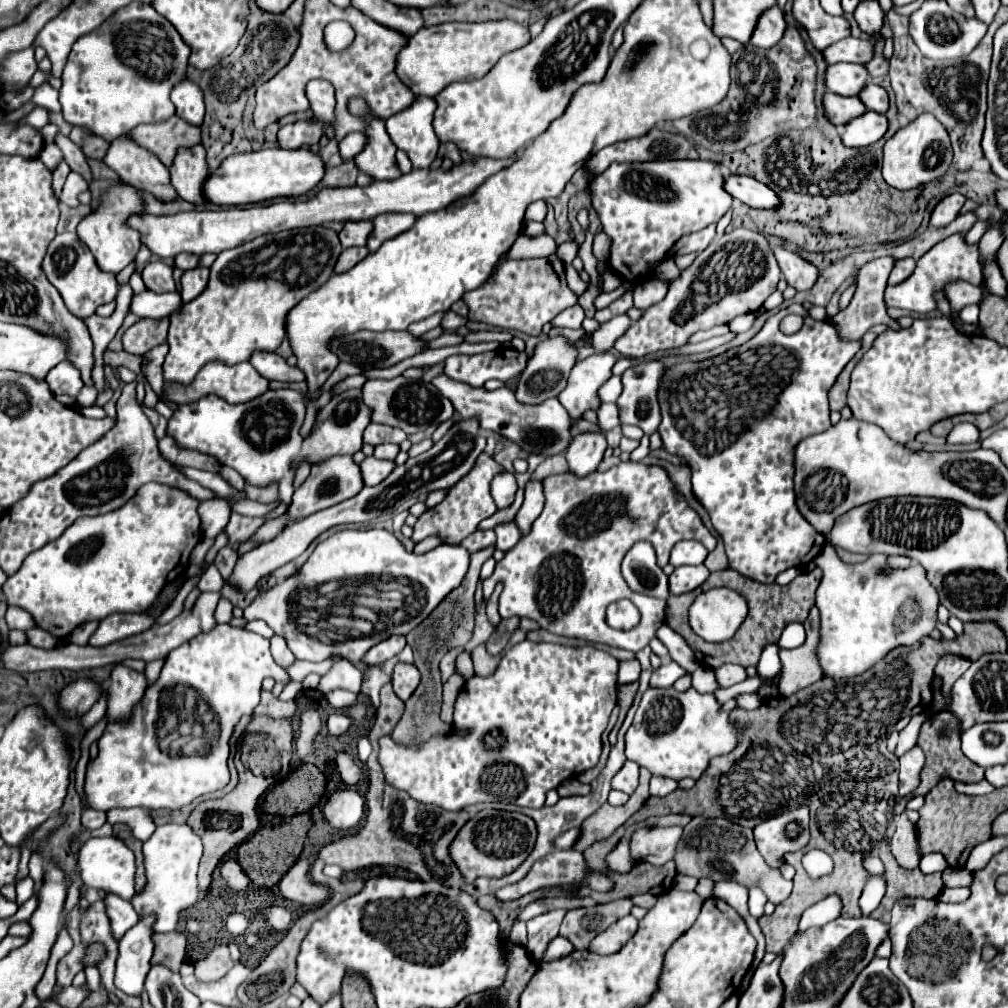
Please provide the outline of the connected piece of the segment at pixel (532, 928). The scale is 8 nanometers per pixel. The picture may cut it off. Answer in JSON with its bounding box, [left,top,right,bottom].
[526,910,566,964]

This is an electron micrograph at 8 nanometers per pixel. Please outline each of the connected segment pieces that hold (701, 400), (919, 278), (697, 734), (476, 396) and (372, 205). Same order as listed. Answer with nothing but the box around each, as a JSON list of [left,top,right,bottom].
[[658,304,860,582],[884,232,984,314],[626,688,744,780],[432,374,570,456],[126,158,514,258]]

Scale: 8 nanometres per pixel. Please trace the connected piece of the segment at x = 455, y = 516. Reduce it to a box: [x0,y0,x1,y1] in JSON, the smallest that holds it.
[412,454,502,544]

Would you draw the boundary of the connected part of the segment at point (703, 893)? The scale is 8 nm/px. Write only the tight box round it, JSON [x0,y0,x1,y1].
[696,878,714,900]

